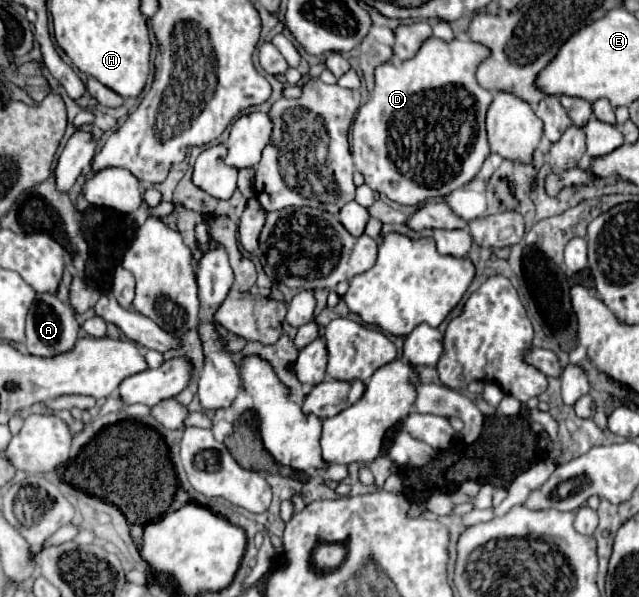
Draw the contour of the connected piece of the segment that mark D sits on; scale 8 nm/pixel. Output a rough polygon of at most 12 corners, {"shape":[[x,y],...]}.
{"shape":[[429,37],[375,71],[353,163],[399,205],[491,155],[489,49]]}

